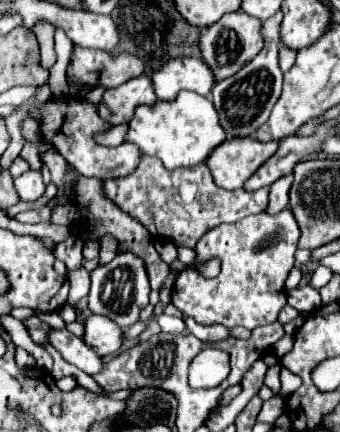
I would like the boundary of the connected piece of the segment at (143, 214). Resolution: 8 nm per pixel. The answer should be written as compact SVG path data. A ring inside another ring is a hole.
M141 157L135 173L117 181L103 181L105 195L113 199L125 213L137 217L151 235L161 235L193 247L209 229L221 223L235 223L249 215L261 213L269 205L269 187L259 191L225 191L213 183L207 165L195 165L193 169L169 171L157 157Z

